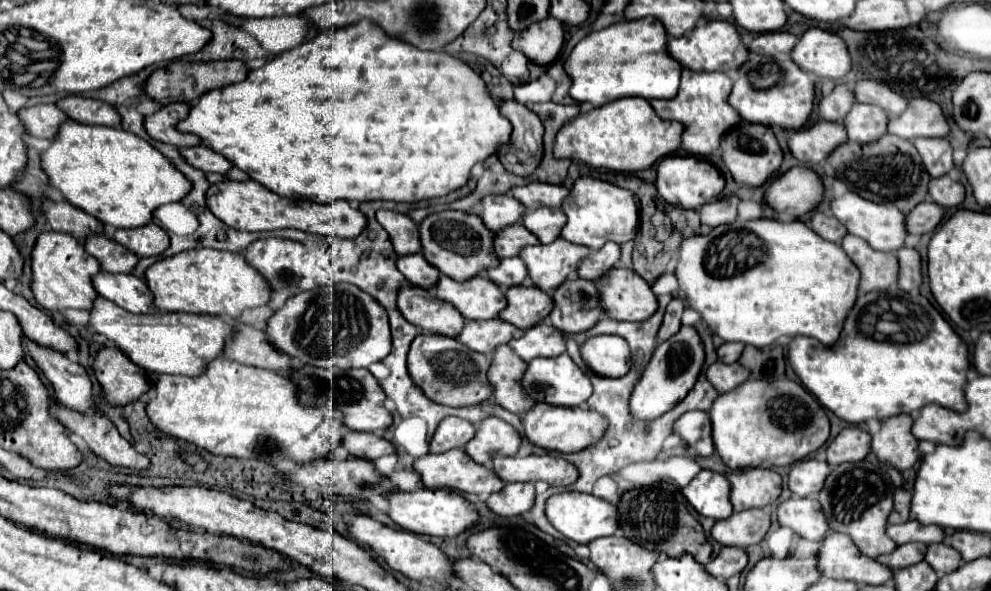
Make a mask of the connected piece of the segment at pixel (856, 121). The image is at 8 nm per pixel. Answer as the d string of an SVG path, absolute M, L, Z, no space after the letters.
M857 102L843 124L847 128L847 136L851 142L871 144L883 134L887 134L887 120L889 114L883 108Z

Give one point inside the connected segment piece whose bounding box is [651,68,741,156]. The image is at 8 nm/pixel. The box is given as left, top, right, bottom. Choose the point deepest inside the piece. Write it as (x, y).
(701, 104)

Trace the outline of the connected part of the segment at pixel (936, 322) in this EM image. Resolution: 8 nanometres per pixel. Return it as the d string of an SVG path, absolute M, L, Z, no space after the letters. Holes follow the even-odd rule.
M891 286L883 292L871 292L857 298L857 304L849 312L845 320L845 328L841 338L835 346L823 346L815 338L795 336L789 344L789 362L795 374L801 378L805 388L817 396L817 400L837 414L839 418L847 420L849 424L861 424L869 418L885 420L897 414L911 414L921 410L927 404L939 404L943 408L965 412L965 384L967 384L967 370L969 370L969 346L955 334L955 330L947 324L947 320L939 314L935 306L929 304L927 298L919 294L907 294L897 286ZM883 322L891 322L891 330L879 330Z

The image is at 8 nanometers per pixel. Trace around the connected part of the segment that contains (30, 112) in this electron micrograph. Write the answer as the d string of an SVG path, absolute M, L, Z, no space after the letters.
M39 104L33 108L19 110L19 118L23 118L23 124L27 126L27 132L37 138L55 140L59 126L69 120L65 112L61 112L55 104Z

